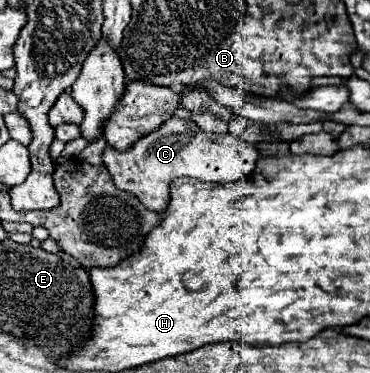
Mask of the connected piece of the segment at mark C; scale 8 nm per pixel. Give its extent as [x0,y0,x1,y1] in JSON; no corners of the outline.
[102,116,260,214]

